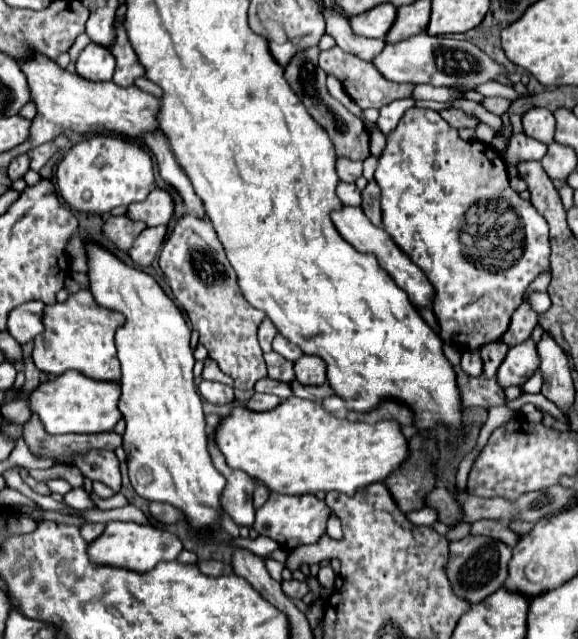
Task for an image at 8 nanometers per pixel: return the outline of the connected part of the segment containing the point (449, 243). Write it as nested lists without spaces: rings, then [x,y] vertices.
[[[409,108],[403,118],[399,120],[397,128],[393,132],[387,134],[387,146],[383,150],[383,154],[379,156],[379,166],[375,170],[375,182],[381,188],[381,210],[383,210],[383,226],[389,232],[389,236],[395,240],[395,244],[411,258],[413,264],[417,264],[427,280],[431,282],[431,286],[435,288],[435,296],[433,296],[433,312],[439,324],[439,336],[445,344],[455,344],[467,350],[479,350],[485,344],[497,342],[501,340],[501,336],[507,332],[509,322],[511,322],[511,314],[517,310],[517,306],[523,302],[523,292],[527,290],[527,286],[543,272],[549,272],[549,228],[545,218],[541,218],[541,214],[537,214],[537,210],[533,210],[533,206],[529,206],[529,200],[523,200],[511,186],[509,186],[509,178],[507,178],[507,166],[505,160],[501,158],[501,154],[497,154],[489,144],[481,142],[481,140],[461,140],[457,130],[451,128],[435,110],[427,110],[427,108]]]

